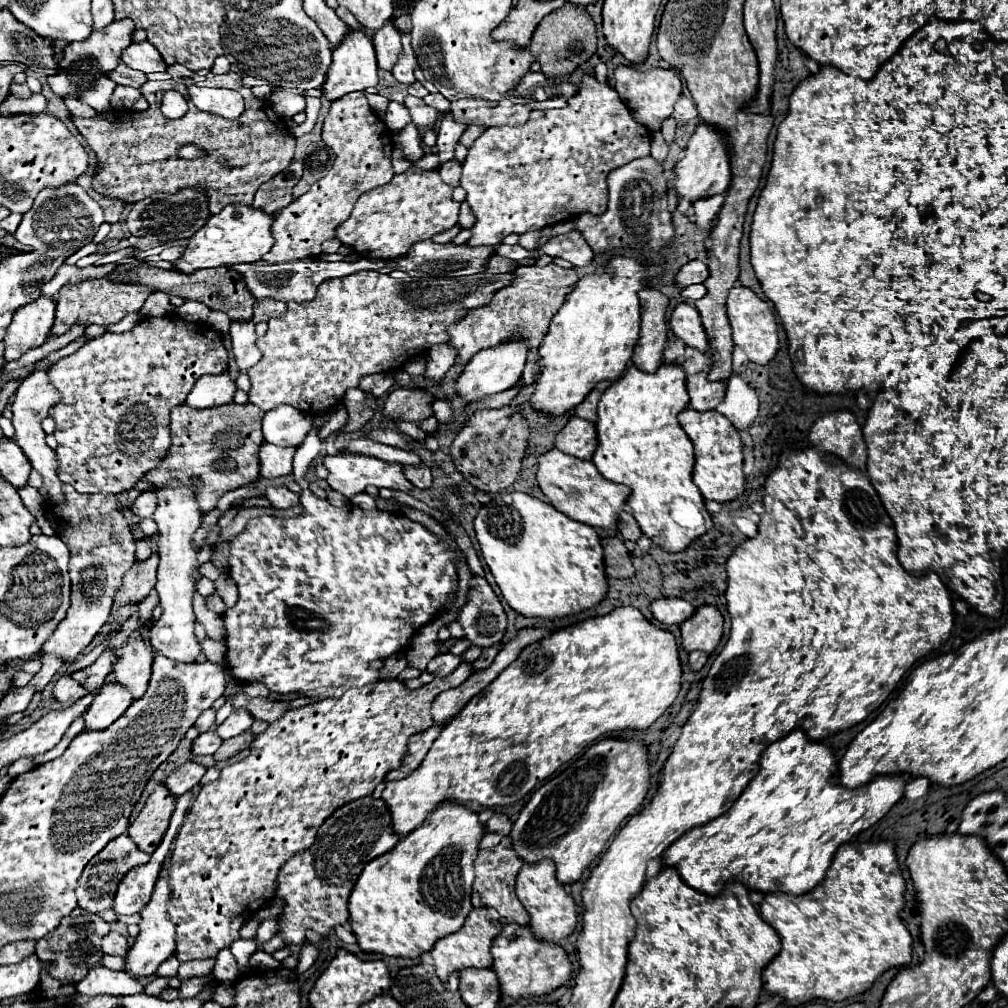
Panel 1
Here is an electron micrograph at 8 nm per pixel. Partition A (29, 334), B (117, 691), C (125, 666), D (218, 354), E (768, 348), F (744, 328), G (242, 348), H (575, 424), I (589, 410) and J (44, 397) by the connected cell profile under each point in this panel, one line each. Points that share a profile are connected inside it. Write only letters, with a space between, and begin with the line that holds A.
A
B
C
D
E F
G
H
I
J

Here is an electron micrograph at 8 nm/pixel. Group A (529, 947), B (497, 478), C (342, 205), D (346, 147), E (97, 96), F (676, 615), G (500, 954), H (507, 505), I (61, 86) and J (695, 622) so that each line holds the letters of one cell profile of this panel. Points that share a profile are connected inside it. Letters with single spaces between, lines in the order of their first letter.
A G
B
C D
E I
F
H
J

